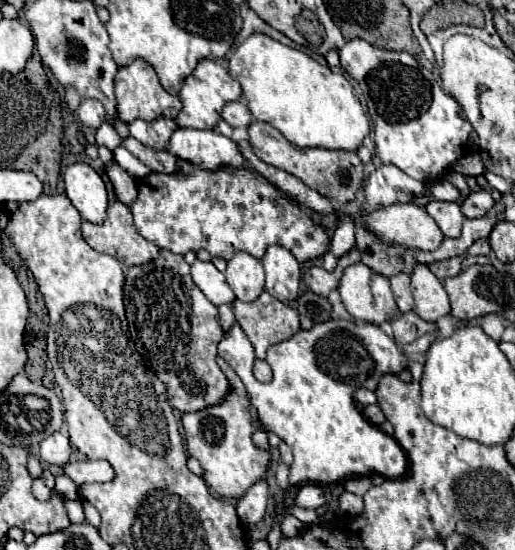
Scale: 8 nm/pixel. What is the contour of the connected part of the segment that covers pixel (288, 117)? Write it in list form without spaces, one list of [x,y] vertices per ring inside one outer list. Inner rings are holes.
[[[254,33],[230,57],[228,73],[240,83],[254,119],[278,127],[296,147],[326,147],[356,151],[370,133],[354,87],[342,73],[320,65],[304,51]]]

